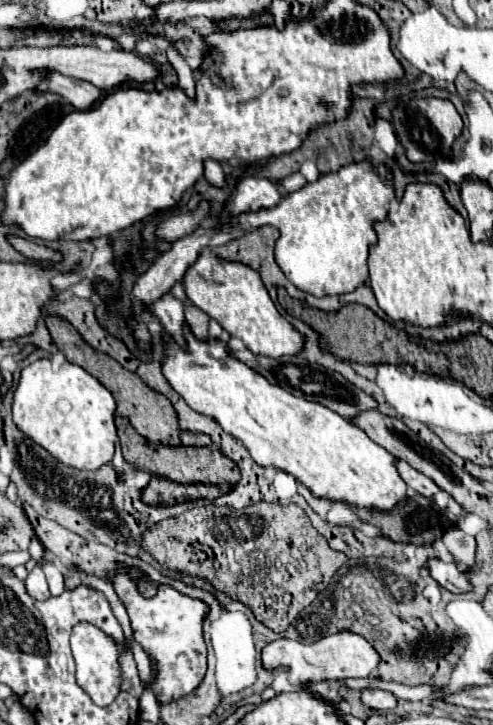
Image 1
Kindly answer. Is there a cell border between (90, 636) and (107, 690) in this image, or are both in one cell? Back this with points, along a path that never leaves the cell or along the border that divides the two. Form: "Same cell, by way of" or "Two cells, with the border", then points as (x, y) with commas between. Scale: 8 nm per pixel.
Same cell, by way of (100, 662)

